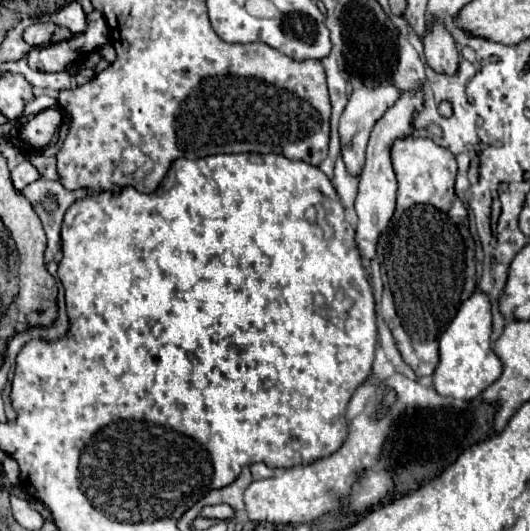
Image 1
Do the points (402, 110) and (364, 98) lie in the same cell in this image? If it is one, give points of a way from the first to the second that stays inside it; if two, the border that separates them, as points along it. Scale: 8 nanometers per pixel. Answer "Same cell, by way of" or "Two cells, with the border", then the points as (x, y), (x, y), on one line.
Two cells, with the border (359, 177), (365, 164), (365, 153), (367, 145), (369, 145), (370, 134), (374, 126), (382, 119), (386, 110), (389, 110), (398, 101), (399, 95)

